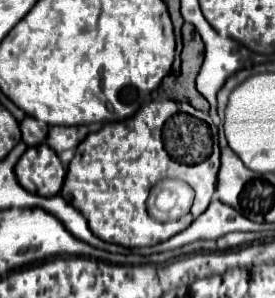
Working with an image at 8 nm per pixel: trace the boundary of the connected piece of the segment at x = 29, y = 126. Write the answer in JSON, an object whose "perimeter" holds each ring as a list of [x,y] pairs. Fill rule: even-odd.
{"perimeter":[[[31,116],[23,118],[23,122],[19,124],[19,128],[21,128],[21,134],[23,134],[23,142],[27,146],[41,144],[45,140],[45,134],[49,132],[49,126],[45,122],[41,122],[37,118],[31,118]]]}

